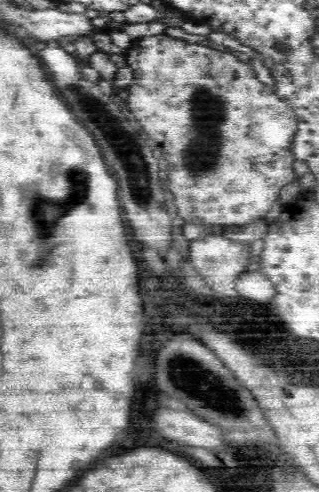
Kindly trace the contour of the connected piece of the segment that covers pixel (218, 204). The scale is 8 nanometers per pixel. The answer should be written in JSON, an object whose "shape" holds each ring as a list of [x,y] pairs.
{"shape":[[[166,34],[152,35],[132,42],[125,56],[126,64],[134,70],[133,86],[129,86],[129,100],[127,100],[129,108],[133,116],[141,122],[149,138],[153,138],[159,144],[159,150],[163,150],[163,162],[167,162],[167,170],[171,172],[169,190],[173,192],[179,216],[183,216],[191,224],[221,226],[233,224],[241,226],[263,219],[277,201],[279,190],[294,181],[293,162],[295,158],[287,154],[287,142],[291,140],[291,134],[295,134],[296,116],[292,106],[276,93],[274,87],[269,87],[257,79],[253,67],[245,57],[214,45],[191,43]]]}

